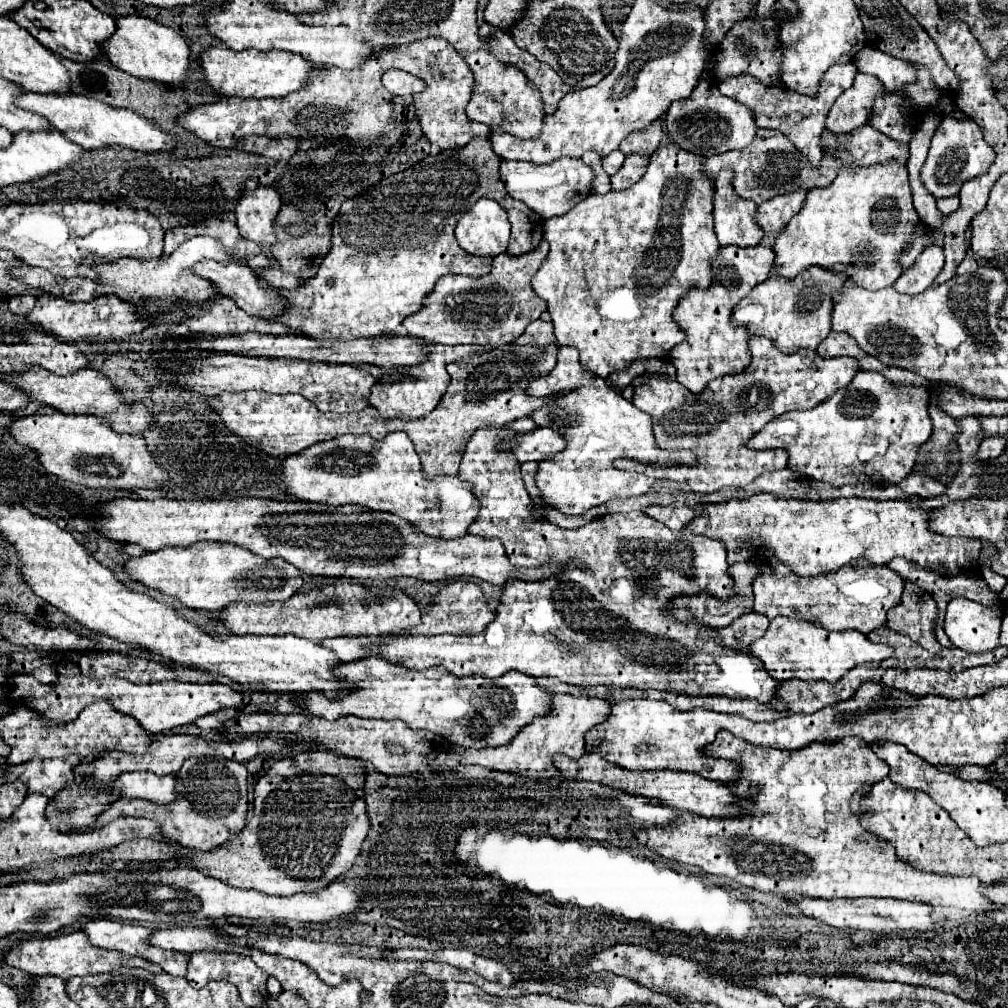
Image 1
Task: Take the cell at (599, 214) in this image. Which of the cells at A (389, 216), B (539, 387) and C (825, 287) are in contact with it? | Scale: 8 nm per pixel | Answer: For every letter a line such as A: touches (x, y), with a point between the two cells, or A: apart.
A: touches (543, 228)
B: touches (581, 364)
C: apart

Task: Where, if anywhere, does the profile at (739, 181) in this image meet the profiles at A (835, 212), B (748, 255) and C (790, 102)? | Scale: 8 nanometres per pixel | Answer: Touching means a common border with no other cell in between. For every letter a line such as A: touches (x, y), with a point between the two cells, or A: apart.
A: touches (834, 175)
B: apart
C: touches (794, 145)

